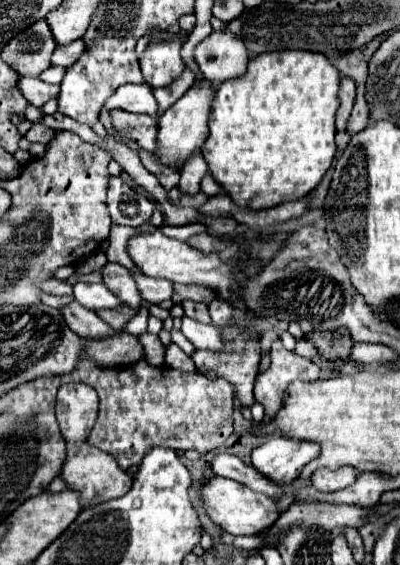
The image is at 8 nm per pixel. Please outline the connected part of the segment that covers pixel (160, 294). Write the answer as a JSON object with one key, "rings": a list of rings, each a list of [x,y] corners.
{"rings":[[[134,269],[130,273],[132,273],[132,277],[136,281],[136,287],[140,291],[140,297],[144,301],[148,301],[148,303],[160,303],[160,301],[172,297],[172,283],[168,279],[148,277],[140,269]]]}

